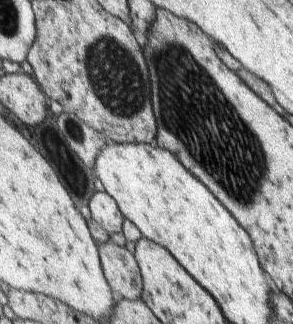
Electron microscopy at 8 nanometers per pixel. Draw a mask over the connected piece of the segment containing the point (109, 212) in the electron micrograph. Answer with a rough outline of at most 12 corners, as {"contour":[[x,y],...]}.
{"contour":[[106,191],[89,214],[109,235],[123,232],[125,216]]}

